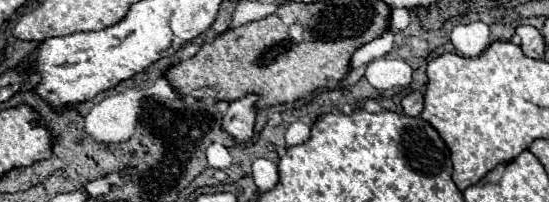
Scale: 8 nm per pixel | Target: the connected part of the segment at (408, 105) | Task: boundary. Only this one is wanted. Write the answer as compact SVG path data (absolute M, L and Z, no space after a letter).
M419 90L407 94L403 98L403 110L407 116L419 116L423 110L423 94Z

